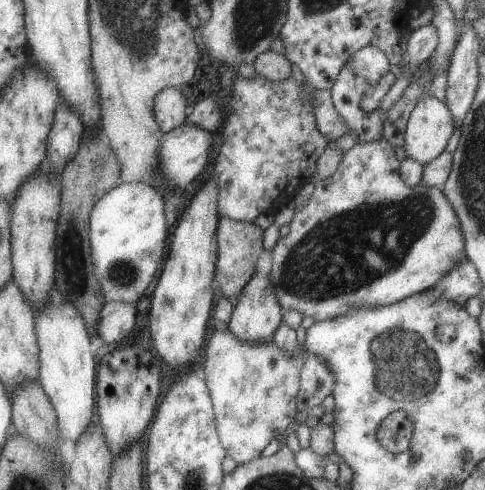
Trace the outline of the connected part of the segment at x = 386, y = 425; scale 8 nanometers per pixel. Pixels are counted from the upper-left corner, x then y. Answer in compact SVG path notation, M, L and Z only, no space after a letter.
M392 411L376 430L377 442L391 455L404 452L412 436L412 421L402 411Z

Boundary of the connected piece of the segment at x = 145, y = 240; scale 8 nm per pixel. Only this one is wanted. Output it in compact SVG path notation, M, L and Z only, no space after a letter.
M146 181L119 183L108 190L90 210L91 264L103 302L134 304L163 264L167 224L163 198Z

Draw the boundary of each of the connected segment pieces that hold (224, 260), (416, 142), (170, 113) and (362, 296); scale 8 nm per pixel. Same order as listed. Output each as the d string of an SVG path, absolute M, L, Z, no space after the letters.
M221 216L218 218L216 242L217 258L215 261L214 277L219 284L219 293L234 303L241 294L241 288L249 282L255 272L257 256L263 250L263 231L252 222L231 220Z
M422 96L413 108L404 134L405 155L425 167L445 150L454 121L444 102Z
M165 87L153 100L153 116L162 133L169 132L185 123L185 98L179 93L179 88Z
M383 137L380 140L368 141L367 143L359 141L349 150L343 151L341 162L339 162L337 170L331 176L323 180L313 180L314 189L311 198L305 202L305 206L295 209L293 218L288 224L289 231L287 235L278 238L271 250L272 263L268 276L277 302L279 302L282 310L297 310L297 312L303 314L303 317L311 316L314 321L319 322L319 320L331 320L335 316L341 316L349 308L374 308L391 305L409 296L429 291L443 274L451 271L456 266L456 263L465 257L463 251L464 241L459 227L460 223L457 221L449 202L445 199L442 192L435 187L424 185L406 186L400 178L400 163L395 157L394 149Z

